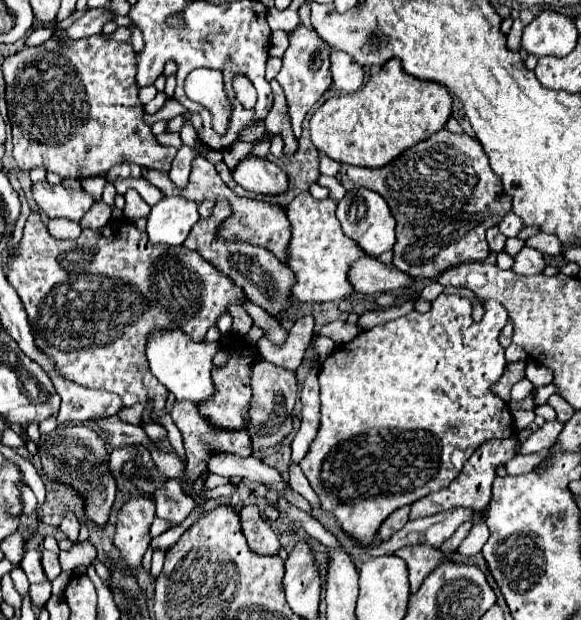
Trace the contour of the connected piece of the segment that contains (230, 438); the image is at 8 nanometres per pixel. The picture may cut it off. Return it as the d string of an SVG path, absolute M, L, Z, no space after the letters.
M187 400L175 402L175 406L171 410L171 418L183 434L183 442L185 442L185 450L187 450L187 468L185 468L187 482L197 480L199 474L203 470L207 470L207 464L209 464L211 456L215 456L215 454L251 456L251 438L247 438L245 430L227 430L227 428L219 428L219 426L209 424L209 420L199 412L197 404L191 404Z

